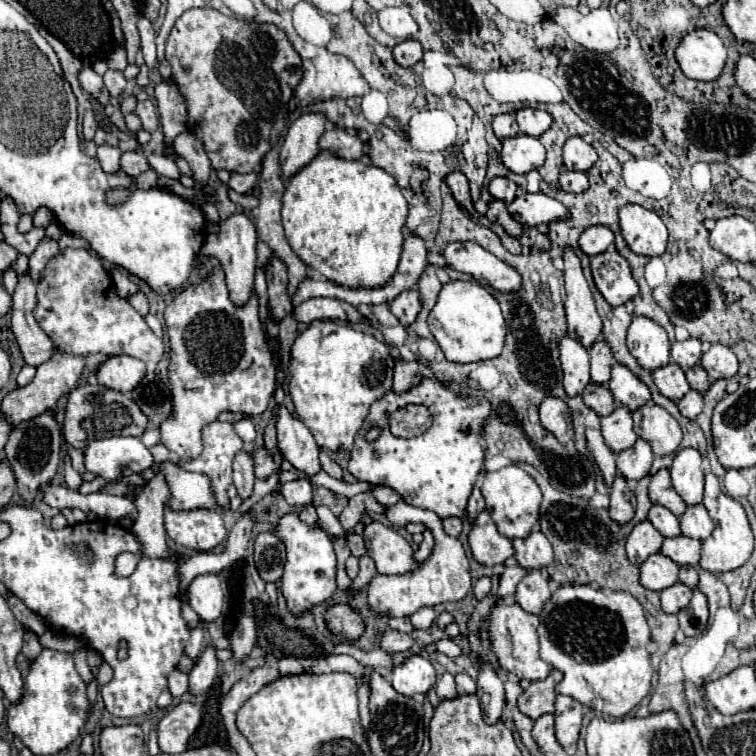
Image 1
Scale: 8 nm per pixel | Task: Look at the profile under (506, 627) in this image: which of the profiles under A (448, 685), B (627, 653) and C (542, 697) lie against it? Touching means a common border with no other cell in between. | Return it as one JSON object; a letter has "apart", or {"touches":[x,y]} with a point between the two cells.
{"A":"apart","B":{"touches":[539,643]},"C":{"touches":[542,678]}}

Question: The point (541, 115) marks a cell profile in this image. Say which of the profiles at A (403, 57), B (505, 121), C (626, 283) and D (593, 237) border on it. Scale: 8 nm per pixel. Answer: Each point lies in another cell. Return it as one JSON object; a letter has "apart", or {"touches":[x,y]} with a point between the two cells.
{"A":"apart","B":{"touches":[517,122]},"C":"apart","D":"apart"}

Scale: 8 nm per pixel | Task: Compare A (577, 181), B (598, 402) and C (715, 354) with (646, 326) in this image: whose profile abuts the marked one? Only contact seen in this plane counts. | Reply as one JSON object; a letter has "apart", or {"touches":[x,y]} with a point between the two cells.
{"A":"apart","B":"apart","C":"apart"}

